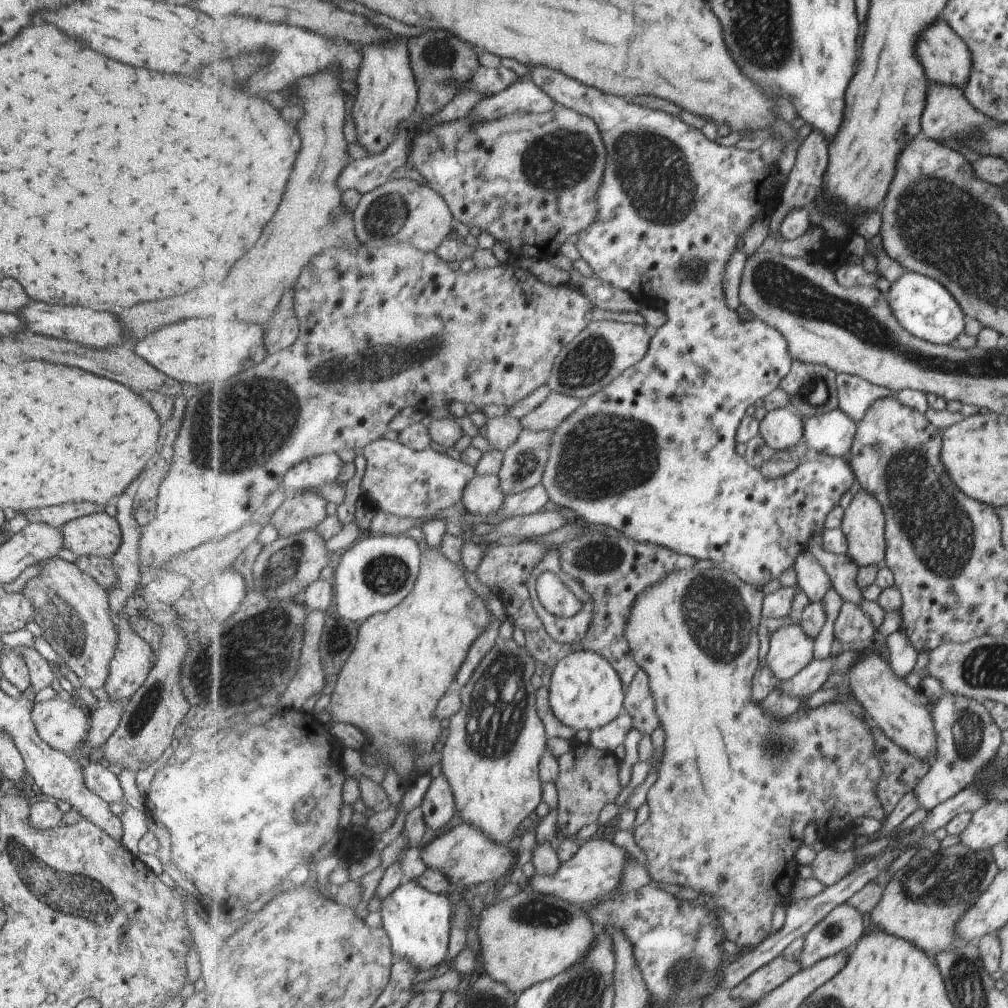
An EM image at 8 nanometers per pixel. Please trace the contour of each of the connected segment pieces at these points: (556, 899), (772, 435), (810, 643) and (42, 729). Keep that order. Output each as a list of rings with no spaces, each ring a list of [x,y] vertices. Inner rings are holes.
[[[529,886],[527,890],[519,890],[508,899],[495,900],[495,904],[485,904],[478,916],[478,926],[476,932],[480,938],[482,967],[493,980],[509,985],[516,995],[575,966],[597,941],[598,930],[582,906],[559,895],[536,891],[533,886]]]
[[[792,407],[768,411],[760,421],[760,435],[776,451],[789,451],[804,439],[804,420]]]
[[[801,622],[789,623],[771,637],[766,669],[780,681],[789,680],[813,662],[813,652],[815,639],[810,637]]]
[[[49,699],[34,701],[30,710],[30,719],[33,721],[39,738],[55,750],[74,755],[75,749],[80,747],[88,731],[88,711],[74,702]]]

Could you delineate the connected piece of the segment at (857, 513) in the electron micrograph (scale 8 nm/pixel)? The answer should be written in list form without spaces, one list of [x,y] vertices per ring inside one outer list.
[[[865,489],[853,496],[844,511],[841,529],[849,542],[849,556],[861,567],[883,560],[882,505]]]

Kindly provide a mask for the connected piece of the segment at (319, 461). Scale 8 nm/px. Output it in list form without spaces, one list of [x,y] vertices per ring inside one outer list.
[[[337,453],[319,455],[291,466],[283,478],[284,491],[290,493],[306,492],[309,489],[321,488],[329,482],[335,482],[343,472],[343,460]]]

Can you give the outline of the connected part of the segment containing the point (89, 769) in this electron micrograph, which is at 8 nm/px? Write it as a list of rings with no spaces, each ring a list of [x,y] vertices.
[[[82,762],[85,786],[106,803],[123,802],[123,791],[113,769],[105,769],[98,762]]]

